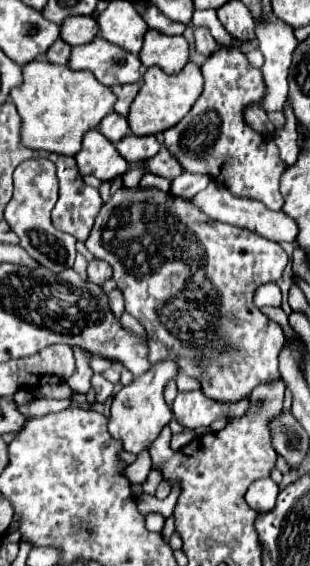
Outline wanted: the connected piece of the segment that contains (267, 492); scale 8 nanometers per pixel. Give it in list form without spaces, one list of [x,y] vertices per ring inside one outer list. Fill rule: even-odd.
[[[259,478],[259,482],[253,482],[245,494],[247,504],[253,510],[271,510],[275,506],[275,498],[279,494],[279,486],[271,478]]]

